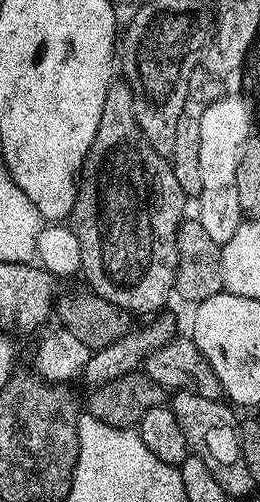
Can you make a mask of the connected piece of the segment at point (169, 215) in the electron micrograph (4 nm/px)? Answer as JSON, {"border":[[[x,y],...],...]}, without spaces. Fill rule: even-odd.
{"border":[[[117,79],[110,84],[107,99],[103,99],[103,115],[99,119],[99,131],[91,143],[85,163],[81,166],[77,198],[71,214],[71,228],[79,239],[79,251],[83,251],[80,276],[88,287],[107,303],[125,309],[132,315],[153,315],[165,305],[174,292],[177,251],[176,235],[186,216],[187,198],[183,187],[175,180],[170,158],[162,157],[143,135],[135,115],[135,99],[131,87]]]}

